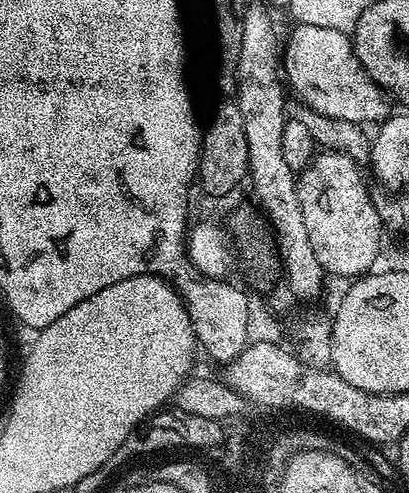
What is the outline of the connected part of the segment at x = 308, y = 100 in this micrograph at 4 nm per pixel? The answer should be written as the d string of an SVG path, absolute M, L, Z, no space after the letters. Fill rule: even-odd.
M298 24L294 26L290 39L284 42L284 78L289 89L294 89L294 94L299 103L310 110L320 112L324 116L332 116L340 120L348 120L359 124L374 122L381 124L390 117L392 107L386 103L387 95L382 87L377 86L368 76L368 72L354 55L354 44L349 33L337 31L333 28L316 27L313 24Z

